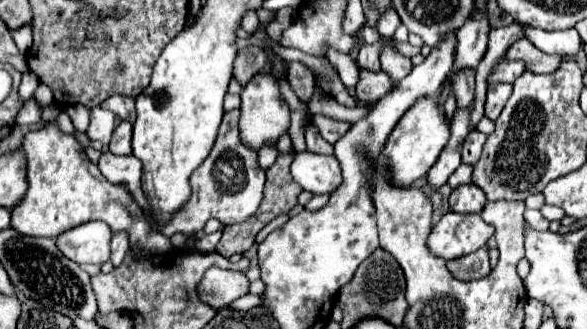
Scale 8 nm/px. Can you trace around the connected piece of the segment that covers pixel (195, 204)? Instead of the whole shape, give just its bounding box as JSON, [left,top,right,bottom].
[159,109,265,235]

